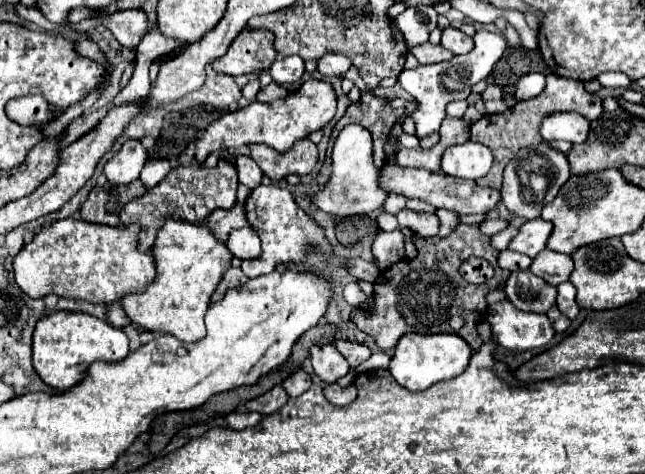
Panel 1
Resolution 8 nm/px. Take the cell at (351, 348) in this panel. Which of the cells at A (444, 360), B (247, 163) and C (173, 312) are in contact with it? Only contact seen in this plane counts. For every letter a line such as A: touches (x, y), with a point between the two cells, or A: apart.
A: apart
B: apart
C: apart

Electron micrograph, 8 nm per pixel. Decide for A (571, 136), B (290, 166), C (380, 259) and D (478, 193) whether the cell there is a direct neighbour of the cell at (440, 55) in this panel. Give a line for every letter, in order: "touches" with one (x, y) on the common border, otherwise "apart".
A: apart
B: apart
C: apart
D: apart

